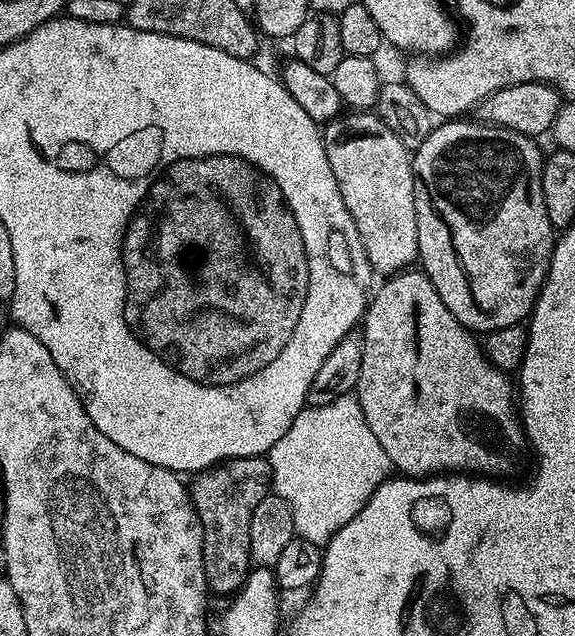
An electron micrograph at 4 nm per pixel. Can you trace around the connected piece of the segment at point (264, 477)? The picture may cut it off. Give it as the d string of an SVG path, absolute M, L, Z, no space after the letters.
M265 456L228 459L212 469L203 469L189 486L190 499L202 524L204 575L211 594L234 595L244 585L252 568L250 524L252 511L271 492L270 463Z

